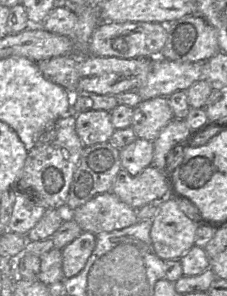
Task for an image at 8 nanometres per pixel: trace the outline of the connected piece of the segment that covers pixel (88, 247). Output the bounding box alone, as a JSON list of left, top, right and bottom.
[62,232,97,279]

